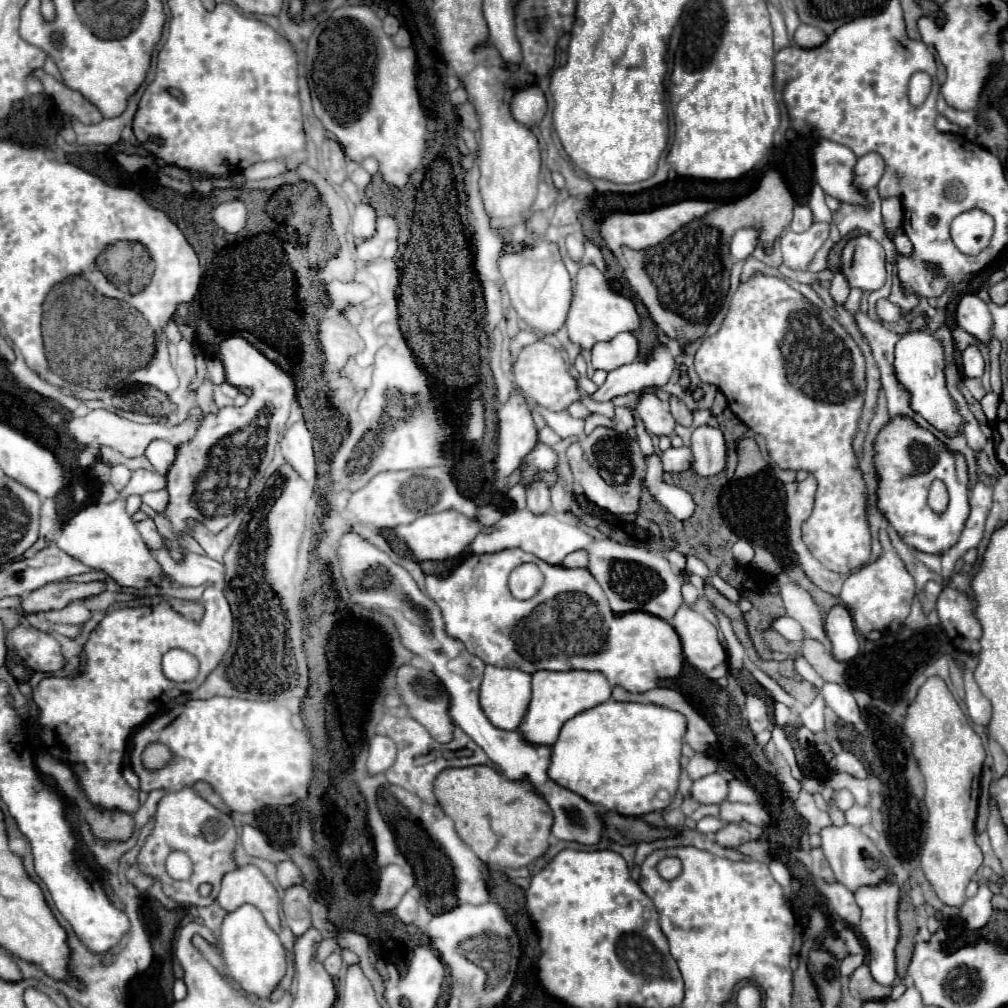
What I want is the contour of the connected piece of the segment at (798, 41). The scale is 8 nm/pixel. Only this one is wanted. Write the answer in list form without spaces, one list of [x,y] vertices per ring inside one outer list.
[[[799,25],[793,35],[795,45],[799,45],[803,49],[817,47],[819,43],[823,43],[823,39],[827,39],[827,35],[823,35],[823,31],[815,31],[815,27],[807,27],[807,25]]]

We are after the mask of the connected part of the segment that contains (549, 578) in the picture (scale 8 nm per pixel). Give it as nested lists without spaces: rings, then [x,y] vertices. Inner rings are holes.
[[[503,549],[491,555],[469,555],[463,563],[459,563],[445,579],[437,579],[433,575],[427,577],[427,595],[441,609],[447,633],[459,639],[469,653],[483,659],[489,665],[497,667],[517,667],[525,673],[535,673],[541,669],[549,671],[567,671],[567,669],[587,669],[601,671],[611,685],[621,685],[627,691],[643,693],[657,687],[659,679],[677,677],[683,665],[683,651],[679,643],[679,635],[675,629],[643,611],[615,615],[607,607],[607,597],[599,583],[595,583],[593,575],[587,569],[565,569],[543,563],[531,553],[523,549]],[[521,563],[537,563],[541,569],[545,583],[533,599],[519,601],[509,591],[509,573]]]

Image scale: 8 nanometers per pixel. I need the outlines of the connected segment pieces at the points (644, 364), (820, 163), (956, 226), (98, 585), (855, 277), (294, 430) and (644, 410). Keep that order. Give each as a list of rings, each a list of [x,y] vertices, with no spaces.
[[[655,345],[649,359],[641,359],[641,363],[629,363],[607,373],[605,383],[591,397],[595,401],[611,401],[613,397],[627,395],[631,391],[665,385],[673,373],[673,367],[675,363],[669,347]]]
[[[819,139],[813,145],[813,167],[815,179],[821,189],[847,203],[865,205],[863,191],[851,183],[851,171],[855,167],[855,155],[851,155],[849,147],[843,147],[829,139]]]
[[[965,211],[951,225],[951,237],[959,251],[967,255],[981,253],[993,235],[993,219],[985,211]]]
[[[55,581],[47,583],[41,589],[35,589],[21,597],[21,607],[27,613],[63,609],[71,601],[87,599],[93,595],[103,593],[107,587],[105,581],[91,581],[91,583],[71,583],[71,581]]]
[[[869,235],[849,239],[839,257],[841,273],[851,287],[875,291],[885,283],[885,251]]]
[[[299,421],[291,429],[285,431],[281,443],[283,459],[305,479],[315,481],[315,455],[313,455],[313,441],[311,433],[307,431],[305,423]]]
[[[647,393],[641,397],[641,401],[637,401],[637,413],[645,425],[645,429],[657,437],[671,437],[675,431],[675,419],[671,415],[671,411],[667,409],[667,405],[657,399],[655,395]]]

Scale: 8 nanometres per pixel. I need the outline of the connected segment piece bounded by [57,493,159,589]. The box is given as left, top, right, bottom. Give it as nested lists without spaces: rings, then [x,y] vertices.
[[[119,493],[119,497],[113,503],[107,503],[107,505],[91,503],[79,509],[71,517],[71,521],[63,527],[57,543],[61,551],[65,551],[67,555],[71,555],[73,559],[81,561],[87,567],[105,571],[119,585],[143,589],[149,581],[159,579],[159,563],[155,563],[155,557],[151,555],[149,547],[137,533],[133,519],[125,511],[127,497],[129,495],[121,497]]]

